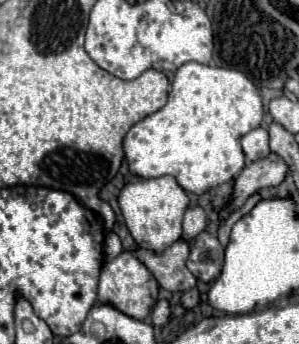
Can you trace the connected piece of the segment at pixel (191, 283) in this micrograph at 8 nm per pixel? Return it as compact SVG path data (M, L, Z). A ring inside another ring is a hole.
M184 240L174 242L162 254L154 254L148 250L138 250L136 256L144 262L144 266L154 274L158 284L170 292L186 292L196 286L196 278L186 268L188 244Z

